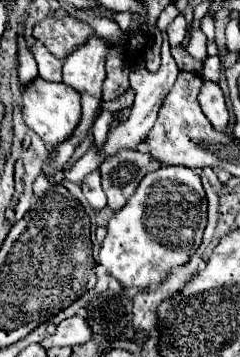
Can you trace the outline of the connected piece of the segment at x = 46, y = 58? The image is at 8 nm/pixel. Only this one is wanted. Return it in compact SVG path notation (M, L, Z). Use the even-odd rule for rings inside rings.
M40 41L32 45L31 52L38 61L38 71L42 79L48 79L51 82L62 81L63 61L56 59L52 53L48 53L48 49Z

